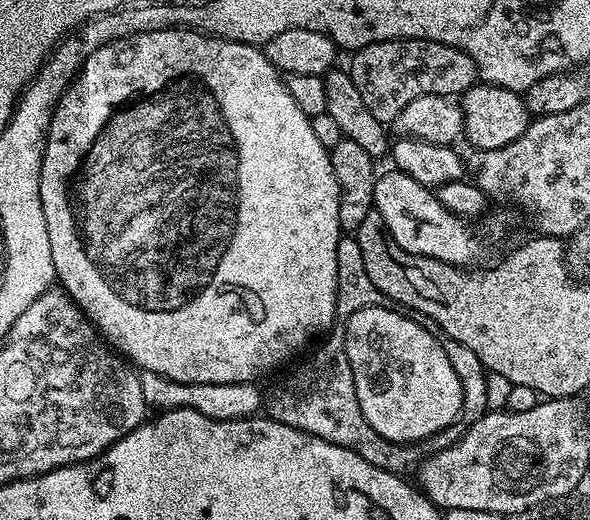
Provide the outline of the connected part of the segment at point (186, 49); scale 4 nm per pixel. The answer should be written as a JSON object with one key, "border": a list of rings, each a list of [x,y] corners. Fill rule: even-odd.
{"border":[[[169,27],[169,28],[168,28],[168,29],[164,29],[164,30],[163,30],[163,31],[149,31],[149,32],[148,32],[148,33],[136,33],[136,34],[135,34],[135,35],[126,35],[126,36],[124,36],[124,37],[123,37],[123,38],[122,38],[122,39],[117,39],[117,40],[116,40],[116,41],[112,41],[112,42],[111,42],[111,43],[109,43],[109,44],[108,44],[108,45],[100,45],[100,49],[96,49],[96,51],[95,51],[95,52],[94,52],[94,53],[92,53],[92,54],[91,54],[91,55],[89,55],[89,57],[87,57],[87,59],[86,59],[86,60],[85,60],[85,61],[84,61],[84,65],[83,65],[83,66],[82,66],[82,67],[81,67],[81,69],[79,69],[79,71],[78,71],[78,75],[77,75],[77,77],[75,77],[75,78],[74,78],[74,80],[73,80],[73,81],[72,81],[72,82],[70,82],[70,87],[69,87],[69,88],[68,88],[68,89],[67,89],[67,90],[66,90],[66,91],[65,91],[65,93],[64,93],[64,94],[63,94],[63,95],[62,95],[62,96],[61,96],[61,97],[60,97],[60,101],[59,101],[59,102],[58,102],[58,104],[57,104],[57,105],[55,105],[55,107],[54,107],[54,112],[53,112],[53,113],[52,113],[52,117],[51,117],[51,118],[50,118],[50,124],[49,124],[49,125],[48,125],[48,129],[47,129],[47,130],[46,130],[46,144],[45,144],[45,145],[44,145],[44,153],[43,153],[43,154],[42,154],[42,164],[41,164],[41,165],[40,165],[40,205],[41,205],[41,206],[42,206],[42,208],[43,208],[43,209],[44,209],[44,225],[48,225],[48,245],[49,245],[49,246],[50,246],[50,248],[52,248],[52,265],[53,265],[53,266],[54,266],[54,273],[55,273],[55,276],[56,276],[56,279],[57,279],[57,282],[58,282],[58,283],[59,283],[59,284],[60,284],[60,286],[61,286],[61,288],[62,288],[62,290],[63,290],[63,291],[67,291],[67,293],[69,293],[69,294],[70,294],[70,298],[71,298],[71,299],[73,299],[73,301],[74,301],[74,304],[76,304],[76,305],[77,305],[77,306],[78,306],[78,307],[79,307],[79,308],[80,308],[80,309],[81,309],[81,310],[82,310],[82,312],[83,312],[83,313],[85,313],[85,314],[86,314],[86,317],[87,317],[87,319],[89,319],[89,320],[90,320],[90,322],[91,322],[91,323],[93,323],[93,324],[94,324],[94,326],[95,326],[95,328],[97,328],[97,330],[98,330],[98,331],[99,331],[99,332],[100,332],[100,334],[101,334],[101,336],[102,336],[102,338],[103,338],[103,340],[105,340],[105,342],[106,342],[106,343],[107,343],[107,344],[109,344],[109,346],[110,346],[110,347],[111,347],[111,348],[113,348],[113,350],[114,350],[114,351],[115,351],[115,352],[118,352],[118,353],[121,353],[121,354],[122,354],[122,355],[123,355],[123,356],[125,356],[125,358],[126,358],[126,359],[127,359],[127,360],[129,360],[129,362],[130,362],[130,363],[131,363],[131,364],[133,364],[133,366],[134,366],[134,367],[135,367],[135,368],[138,368],[138,369],[141,369],[141,370],[142,370],[142,371],[151,371],[151,372],[152,372],[152,373],[156,373],[156,374],[157,374],[157,375],[159,375],[159,376],[160,376],[160,377],[168,377],[168,378],[169,378],[169,379],[171,379],[171,380],[172,380],[172,381],[180,381],[180,382],[181,382],[181,383],[253,383],[253,382],[255,382],[255,381],[258,381],[258,380],[261,380],[261,378],[260,378],[260,377],[261,377],[261,375],[266,375],[266,374],[268,374],[268,373],[269,373],[269,371],[274,371],[274,370],[276,370],[276,369],[277,369],[277,367],[278,367],[278,366],[280,366],[280,365],[281,365],[281,363],[286,363],[286,362],[288,362],[288,361],[289,361],[289,359],[290,359],[290,358],[292,358],[292,357],[293,357],[293,355],[294,355],[294,354],[296,354],[296,353],[297,353],[297,351],[298,351],[298,350],[300,350],[300,349],[301,349],[301,347],[302,347],[302,346],[304,346],[304,345],[305,345],[305,343],[306,343],[306,342],[308,342],[308,341],[309,341],[309,339],[314,339],[314,338],[316,338],[316,337],[317,337],[317,335],[318,335],[318,334],[320,334],[320,333],[321,333],[321,331],[326,331],[326,330],[328,330],[328,329],[329,329],[329,327],[330,327],[330,326],[332,326],[332,325],[333,325],[333,323],[334,323],[334,319],[335,319],[335,320],[336,320],[336,316],[337,316],[337,315],[338,315],[338,310],[337,310],[337,309],[336,309],[336,245],[337,245],[337,244],[338,244],[338,241],[339,241],[339,238],[340,238],[340,236],[341,236],[341,235],[342,235],[342,234],[343,234],[343,230],[342,230],[342,226],[341,226],[341,225],[340,225],[340,217],[338,217],[338,216],[337,216],[337,207],[338,207],[338,187],[337,187],[337,183],[336,183],[336,178],[335,178],[335,174],[334,174],[334,173],[333,173],[333,171],[332,171],[332,161],[331,161],[331,160],[330,160],[330,152],[329,152],[329,150],[328,150],[328,149],[327,149],[327,147],[325,147],[325,146],[324,146],[324,145],[320,145],[320,140],[319,140],[319,139],[317,139],[317,138],[316,138],[316,133],[312,133],[312,125],[311,125],[311,124],[310,124],[310,121],[311,121],[311,120],[310,120],[310,119],[309,119],[309,118],[308,118],[308,116],[306,116],[306,115],[305,115],[305,114],[304,114],[304,113],[300,113],[300,108],[298,108],[298,106],[297,106],[297,105],[296,105],[296,101],[292,101],[292,93],[288,93],[288,89],[287,89],[287,88],[286,88],[286,84],[285,84],[285,82],[284,82],[284,79],[283,79],[283,76],[282,76],[282,75],[281,75],[281,74],[280,74],[280,72],[279,72],[279,71],[278,71],[278,70],[276,70],[276,68],[274,68],[274,66],[273,66],[273,65],[272,65],[272,61],[268,61],[268,57],[267,57],[267,56],[266,56],[266,52],[265,52],[265,50],[263,50],[263,48],[262,48],[262,47],[253,47],[253,46],[252,46],[252,45],[248,45],[248,44],[247,44],[247,43],[233,43],[233,42],[232,42],[232,41],[228,41],[228,40],[227,40],[227,39],[216,39],[216,38],[214,38],[214,36],[212,36],[212,35],[208,35],[208,34],[205,34],[205,33],[203,33],[203,32],[200,32],[200,31],[196,31],[196,30],[193,30],[193,29],[179,29],[179,28],[176,28],[176,27]]]}

